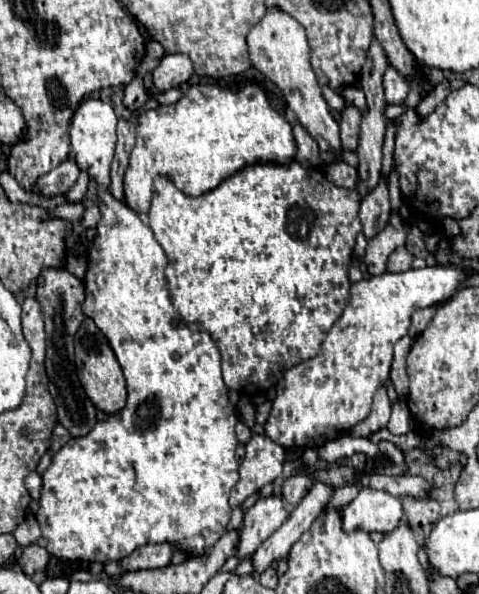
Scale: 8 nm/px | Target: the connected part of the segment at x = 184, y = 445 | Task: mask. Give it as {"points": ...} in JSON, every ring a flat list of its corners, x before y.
{"points":[[87,99,73,115,71,147,79,169,89,173,97,183,101,213,83,281,87,293,83,313,93,319,107,337,127,379,129,397,123,411,109,415,107,421,99,421,89,435,79,439,73,437,55,453,51,465,43,473,37,521,48,541,49,554,67,561,119,563,141,545,165,541,175,541,175,545,191,555,203,555,221,535,225,535,231,517,227,499,239,481,239,465,235,459,235,449,239,447,235,437,237,413,227,397,217,343,207,331,203,335,193,333,171,305,163,275,167,265,165,251,155,241,149,225,109,193,109,171,117,143,115,127,117,117,113,107,101,99]]}

